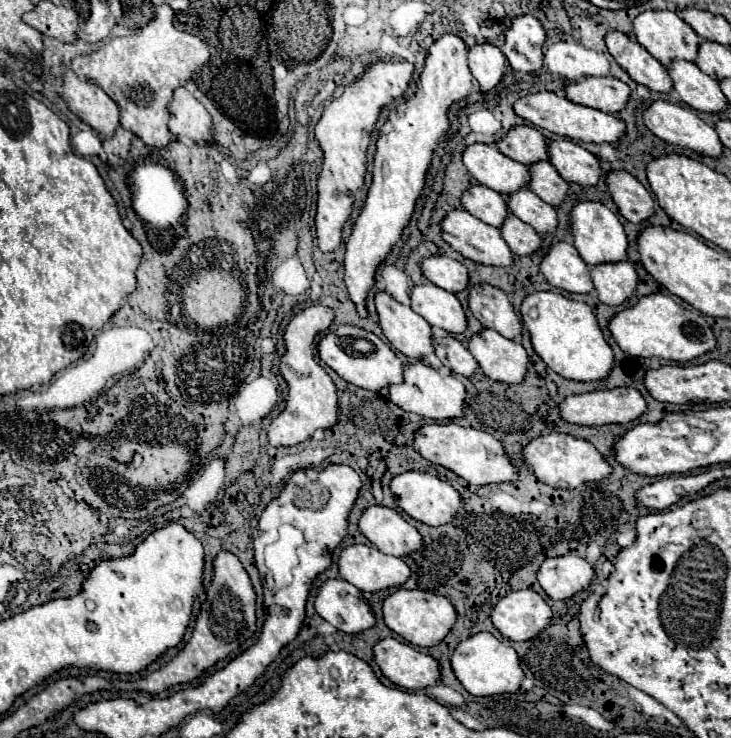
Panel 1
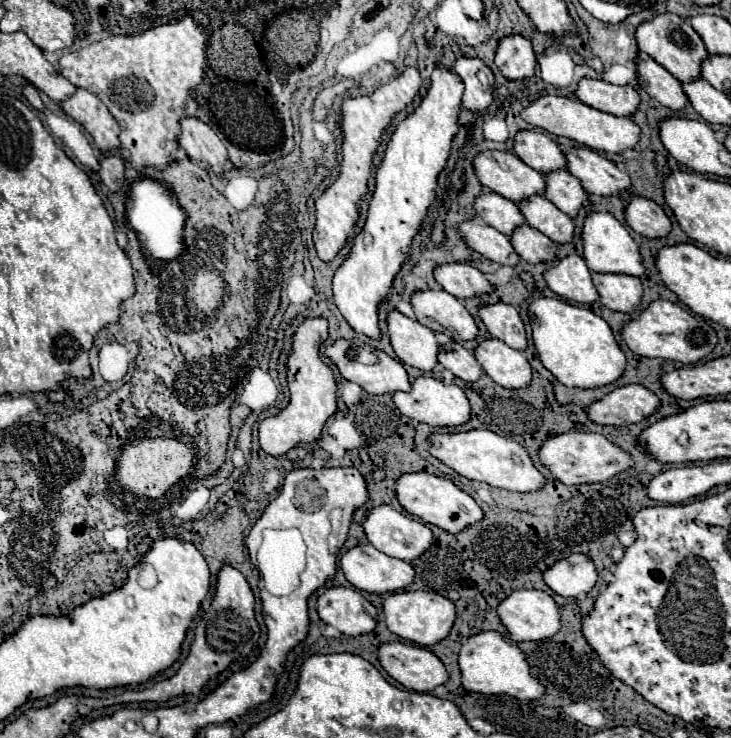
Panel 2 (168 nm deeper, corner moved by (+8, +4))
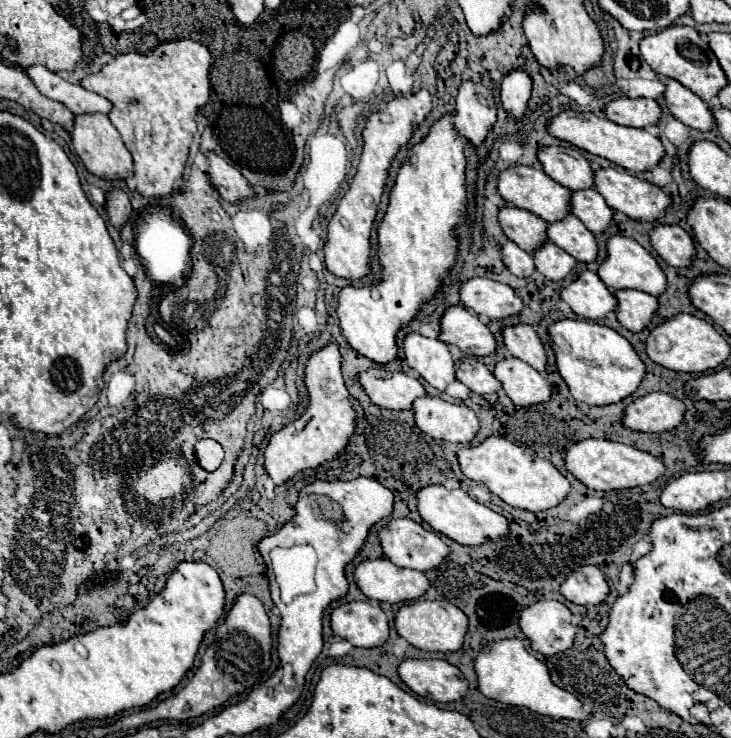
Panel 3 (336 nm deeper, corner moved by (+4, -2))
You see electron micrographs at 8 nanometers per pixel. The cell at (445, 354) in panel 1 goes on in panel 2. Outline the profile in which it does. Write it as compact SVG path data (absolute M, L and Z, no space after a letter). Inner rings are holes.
M450 342L450 344L442 346L440 354L438 354L438 362L446 370L450 370L456 378L462 378L464 382L476 382L484 376L484 370L478 364L478 360L474 358L474 354L468 352L458 342Z

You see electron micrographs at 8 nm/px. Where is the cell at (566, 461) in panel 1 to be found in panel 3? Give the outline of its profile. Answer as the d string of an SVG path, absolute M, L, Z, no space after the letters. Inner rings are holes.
M588 438L588 440L580 440L580 442L572 444L564 456L564 466L584 486L588 486L592 490L604 490L604 492L646 486L664 474L664 464L658 458L654 458L652 454L636 450L636 448L620 444L620 442L602 440L602 438Z

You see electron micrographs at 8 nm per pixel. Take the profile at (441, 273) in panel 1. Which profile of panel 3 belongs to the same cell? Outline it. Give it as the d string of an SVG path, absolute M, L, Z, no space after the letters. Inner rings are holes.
M470 278L460 284L460 302L480 316L502 320L522 310L522 300L516 292L490 278Z

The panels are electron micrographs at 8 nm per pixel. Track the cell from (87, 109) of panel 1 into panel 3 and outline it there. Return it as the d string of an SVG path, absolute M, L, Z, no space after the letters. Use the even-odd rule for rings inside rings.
M100 112L78 114L74 118L72 144L74 144L74 150L78 152L78 156L82 158L84 166L88 168L88 172L92 172L100 178L110 178L110 180L126 178L126 176L132 174L132 156L130 156L128 148L124 146L124 140L122 140L120 132L108 120L106 114L100 114Z

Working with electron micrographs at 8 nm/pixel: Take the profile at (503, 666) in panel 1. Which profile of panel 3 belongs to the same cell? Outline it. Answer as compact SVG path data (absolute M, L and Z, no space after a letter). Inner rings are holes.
M518 638L496 640L486 644L474 662L474 670L478 678L478 690L490 700L498 700L510 706L524 706L532 712L552 716L556 720L560 718L586 720L590 716L588 712L582 710L582 702L576 696L572 696L566 690L560 690L550 680L546 664L532 656Z

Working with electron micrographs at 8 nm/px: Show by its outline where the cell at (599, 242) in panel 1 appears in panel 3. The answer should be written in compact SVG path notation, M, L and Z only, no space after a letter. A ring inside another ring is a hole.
M614 234L606 240L606 252L608 252L606 260L598 266L598 276L608 288L614 288L614 290L634 288L634 290L648 292L652 296L660 296L666 290L666 276L662 268L652 258L652 254L644 250L636 240L626 238L622 234Z

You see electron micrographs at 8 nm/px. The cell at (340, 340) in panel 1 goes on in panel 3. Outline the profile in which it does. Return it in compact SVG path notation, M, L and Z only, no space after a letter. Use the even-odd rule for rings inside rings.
M372 366L358 374L358 382L376 406L390 410L410 410L412 402L424 396L424 388L418 378L406 372L392 372L380 366Z

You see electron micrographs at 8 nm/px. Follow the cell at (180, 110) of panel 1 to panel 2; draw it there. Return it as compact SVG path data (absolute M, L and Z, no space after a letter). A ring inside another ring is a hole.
M184 118L182 120L182 136L180 146L188 152L188 156L196 162L206 164L216 176L232 170L234 164L228 160L228 152L216 132L200 122L198 118Z

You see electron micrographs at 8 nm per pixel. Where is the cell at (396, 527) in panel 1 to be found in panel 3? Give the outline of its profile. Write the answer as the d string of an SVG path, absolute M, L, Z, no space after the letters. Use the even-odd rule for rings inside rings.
M410 518L390 520L378 532L384 556L396 566L412 570L432 570L448 554L448 546L436 532L426 530Z

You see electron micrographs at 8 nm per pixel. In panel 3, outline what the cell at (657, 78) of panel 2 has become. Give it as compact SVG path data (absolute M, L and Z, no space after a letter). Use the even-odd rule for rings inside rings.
M666 78L666 92L664 100L668 110L686 126L696 128L696 130L710 130L714 128L714 118L710 106L698 98L692 90L676 82L674 78Z

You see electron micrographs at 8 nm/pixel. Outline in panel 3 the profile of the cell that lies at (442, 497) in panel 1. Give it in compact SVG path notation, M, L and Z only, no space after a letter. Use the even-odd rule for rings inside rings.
M442 484L424 486L416 492L416 502L422 520L428 522L432 530L448 536L458 544L478 546L488 538L502 538L504 534L508 534L508 520L502 514L490 510L488 506L472 500L464 490L448 490Z

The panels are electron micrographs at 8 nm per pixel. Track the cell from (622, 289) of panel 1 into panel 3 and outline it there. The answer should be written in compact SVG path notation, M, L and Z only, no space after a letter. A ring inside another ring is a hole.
M614 290L612 294L618 300L618 308L616 308L618 322L632 332L644 330L658 308L656 296L640 290Z

